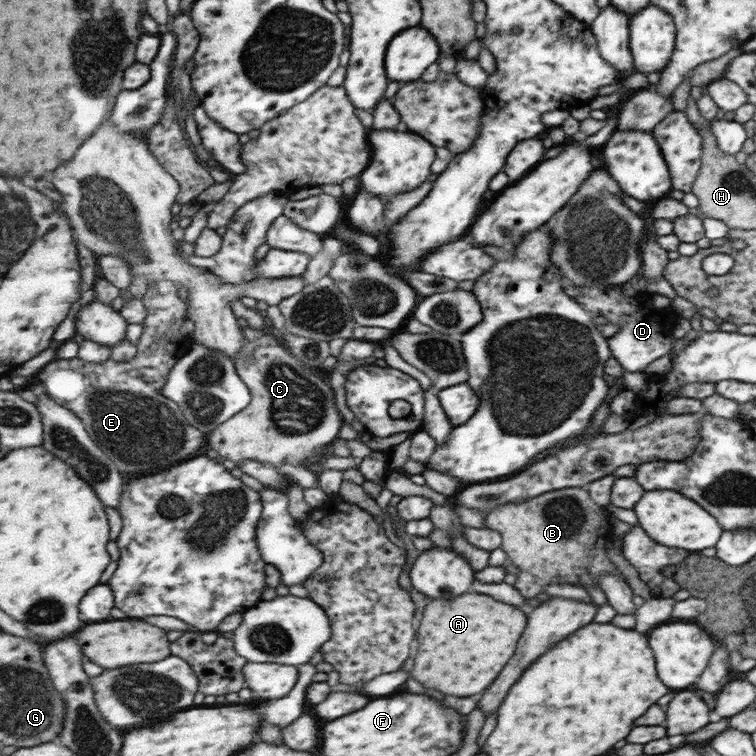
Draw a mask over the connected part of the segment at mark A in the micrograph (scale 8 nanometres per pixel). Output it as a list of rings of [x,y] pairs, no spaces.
[[[461,594],[451,600],[433,600],[423,610],[419,624],[419,648],[409,676],[425,688],[443,694],[473,696],[499,674],[511,658],[517,638],[525,628],[525,614],[485,594]]]

